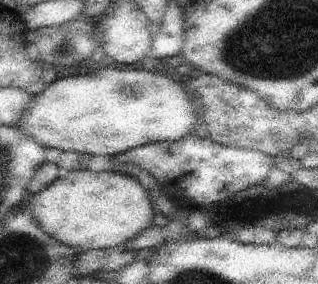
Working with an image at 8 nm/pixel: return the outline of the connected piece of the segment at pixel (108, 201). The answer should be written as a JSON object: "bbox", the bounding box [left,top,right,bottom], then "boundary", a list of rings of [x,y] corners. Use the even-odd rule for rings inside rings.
{"bbox":[23,169,156,252],"boundary":[[[80,169],[59,176],[45,190],[29,196],[23,208],[47,236],[85,252],[133,242],[135,236],[153,225],[156,212],[149,193],[135,176]]]}

